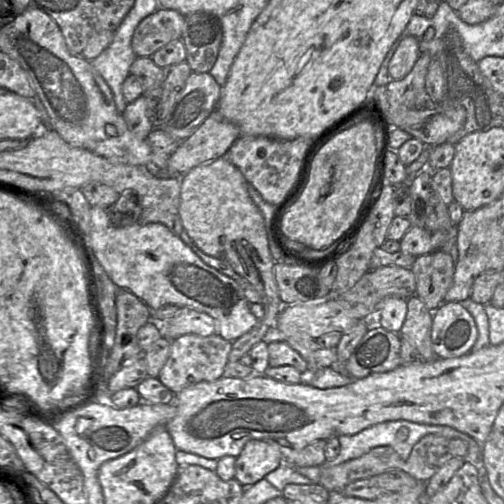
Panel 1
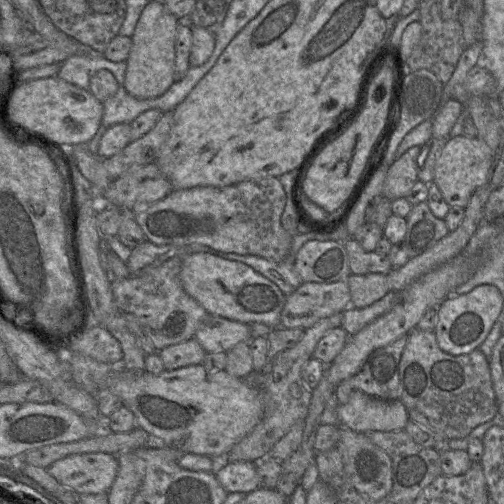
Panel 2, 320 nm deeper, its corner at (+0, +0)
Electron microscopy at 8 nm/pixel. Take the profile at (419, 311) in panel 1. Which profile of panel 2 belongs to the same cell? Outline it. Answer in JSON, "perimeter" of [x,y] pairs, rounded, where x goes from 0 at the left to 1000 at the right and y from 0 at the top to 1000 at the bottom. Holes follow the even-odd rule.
{"perimeter":[[[821,651],[792,722],[796,784],[806,812],[827,813],[867,837],[889,871],[917,871],[948,843],[976,833],[988,819],[966,708],[950,694],[901,706],[877,696],[861,657]]]}

